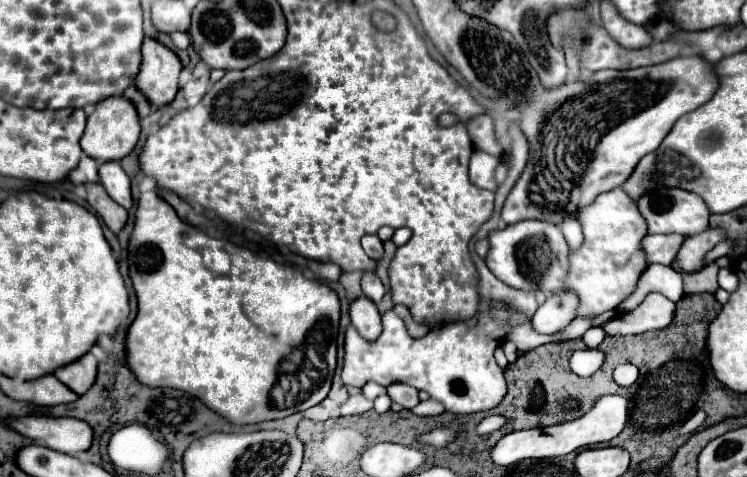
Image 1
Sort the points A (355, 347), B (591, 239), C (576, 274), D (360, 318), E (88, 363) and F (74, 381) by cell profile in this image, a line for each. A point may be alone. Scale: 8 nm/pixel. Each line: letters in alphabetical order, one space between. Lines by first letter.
A
B C
D
E F

